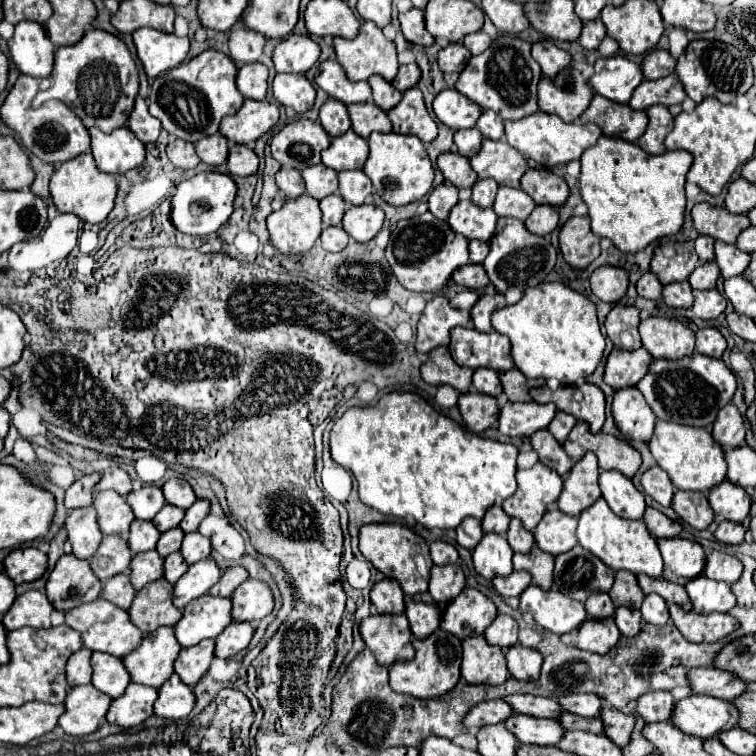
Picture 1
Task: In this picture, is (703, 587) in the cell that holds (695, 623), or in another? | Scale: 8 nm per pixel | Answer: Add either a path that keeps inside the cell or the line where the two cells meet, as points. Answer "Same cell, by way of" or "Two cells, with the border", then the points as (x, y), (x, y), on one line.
Two cells, with the border (693, 609), (696, 612), (698, 612), (698, 614), (705, 615), (710, 614), (710, 612), (729, 613)

